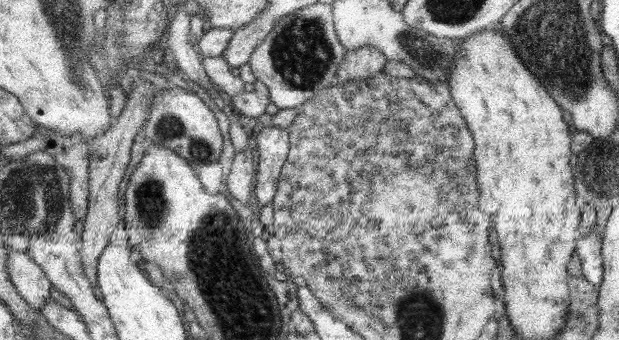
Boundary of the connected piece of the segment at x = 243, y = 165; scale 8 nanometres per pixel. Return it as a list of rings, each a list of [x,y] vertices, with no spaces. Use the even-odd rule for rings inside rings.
[[[248,147],[233,156],[230,171],[225,178],[228,192],[241,205],[249,201],[250,192],[254,191],[253,155]]]

